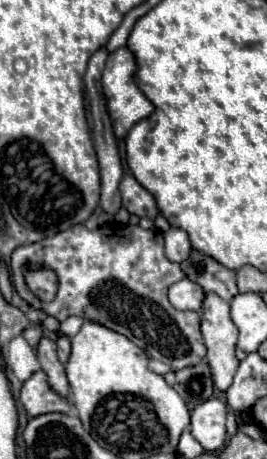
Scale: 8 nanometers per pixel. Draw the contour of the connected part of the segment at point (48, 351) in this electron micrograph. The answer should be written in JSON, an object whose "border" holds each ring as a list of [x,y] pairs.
{"border":[[[42,336],[40,342],[38,342],[38,362],[48,376],[48,384],[60,396],[70,398],[70,386],[68,386],[66,372],[64,372],[64,366],[60,364],[60,360],[56,356],[56,342],[50,340],[48,336]]]}

